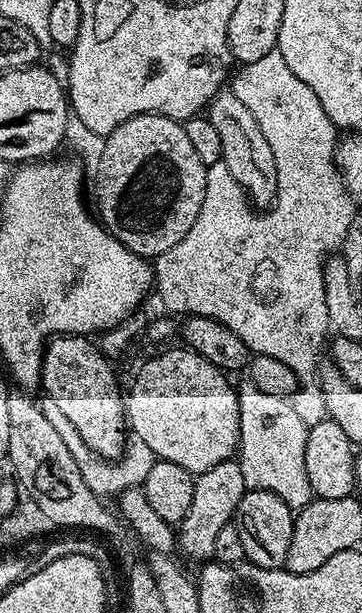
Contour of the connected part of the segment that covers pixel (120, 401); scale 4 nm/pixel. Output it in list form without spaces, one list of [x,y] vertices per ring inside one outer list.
[[[87,336],[53,337],[44,346],[44,362],[40,378],[43,392],[50,399],[54,399],[59,410],[74,423],[76,430],[86,441],[86,446],[100,457],[120,459],[123,455],[126,438],[126,397],[122,392],[122,385],[120,389],[119,383],[116,382],[116,373],[112,370],[112,365],[113,362],[105,356],[101,346]]]

